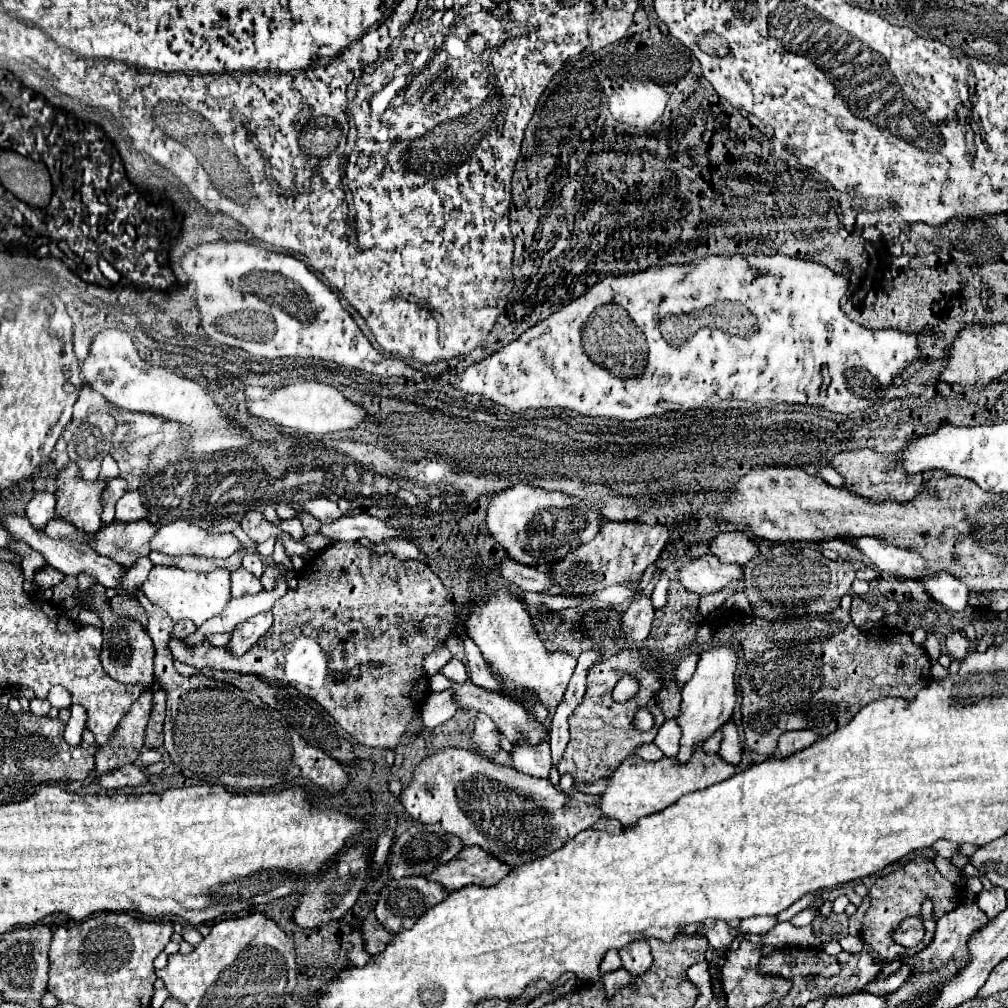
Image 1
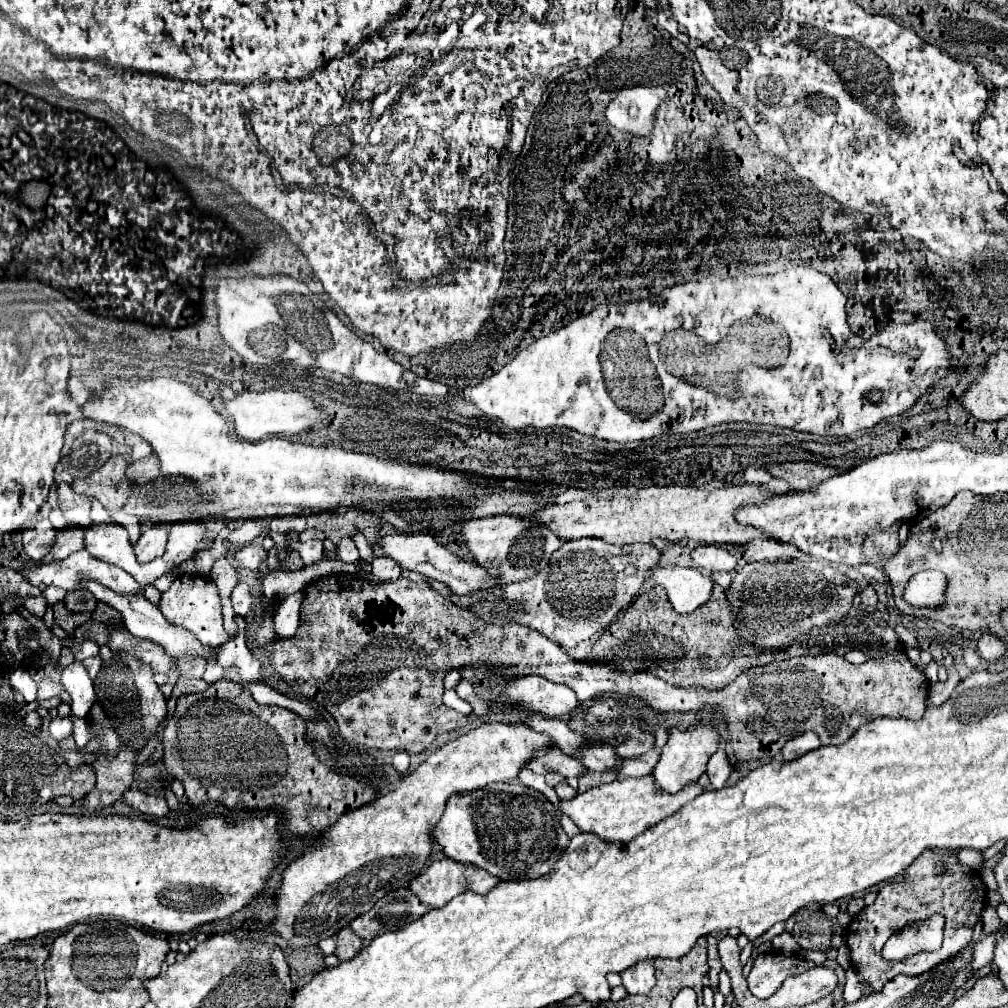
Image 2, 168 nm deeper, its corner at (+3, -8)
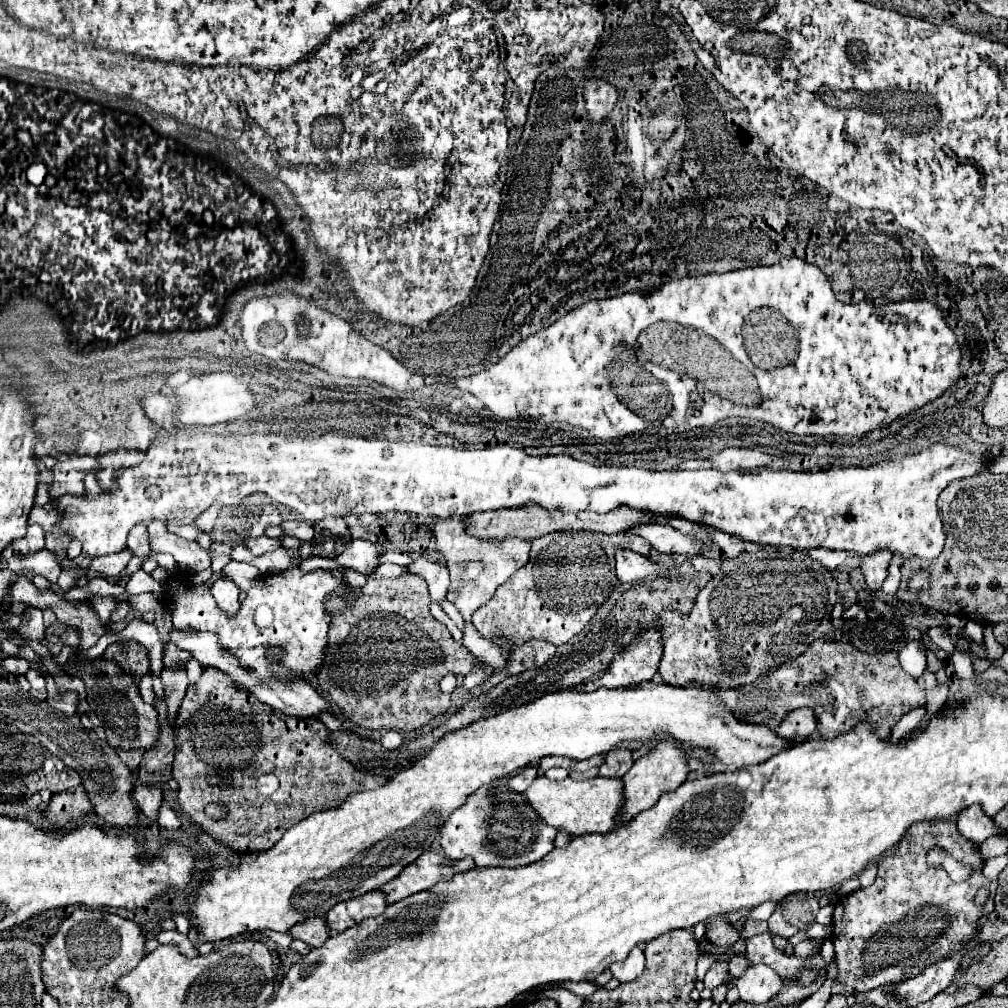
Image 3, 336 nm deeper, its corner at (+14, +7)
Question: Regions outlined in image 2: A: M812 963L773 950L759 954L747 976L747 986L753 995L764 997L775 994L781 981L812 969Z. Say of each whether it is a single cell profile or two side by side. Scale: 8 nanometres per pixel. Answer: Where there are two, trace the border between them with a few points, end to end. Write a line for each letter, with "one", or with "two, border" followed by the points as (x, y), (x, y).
A: one

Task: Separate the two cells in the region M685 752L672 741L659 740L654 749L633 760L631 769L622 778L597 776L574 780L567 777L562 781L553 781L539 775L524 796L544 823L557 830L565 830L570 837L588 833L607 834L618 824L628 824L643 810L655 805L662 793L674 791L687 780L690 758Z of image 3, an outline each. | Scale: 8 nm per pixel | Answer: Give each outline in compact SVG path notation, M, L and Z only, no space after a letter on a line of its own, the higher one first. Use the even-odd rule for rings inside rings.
M659 740L654 749L650 749L646 755L633 760L632 767L623 776L624 781L624 810L620 813L618 824L628 824L636 815L645 809L650 809L660 798L662 793L674 791L681 786L690 772L690 766L686 751L679 749L672 741Z
M539 775L524 792L524 796L544 823L557 830L565 830L570 837L588 833L610 833L618 826L616 820L625 805L624 781L617 777L597 776L586 780L567 777L562 781L553 781L545 775Z

